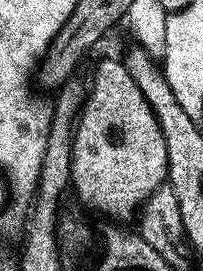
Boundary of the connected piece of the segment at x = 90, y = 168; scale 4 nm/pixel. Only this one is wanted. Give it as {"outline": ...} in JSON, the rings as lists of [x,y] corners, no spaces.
{"outline":[[[122,60],[101,62],[91,77],[91,89],[89,85],[83,98],[83,111],[79,115],[73,134],[70,188],[73,193],[75,189],[81,204],[123,221],[126,217],[136,216],[137,210],[150,193],[164,184],[166,175],[165,139],[161,135],[161,127],[145,95],[141,95],[141,91],[133,83],[127,66]]]}

